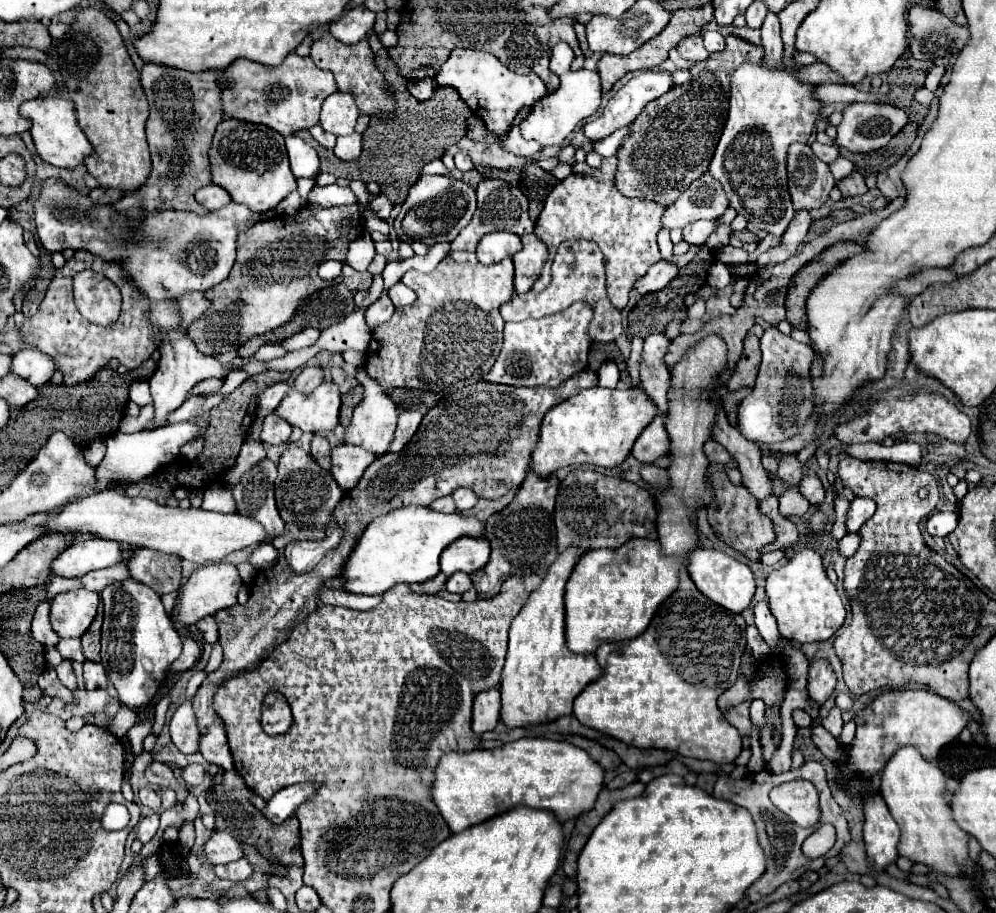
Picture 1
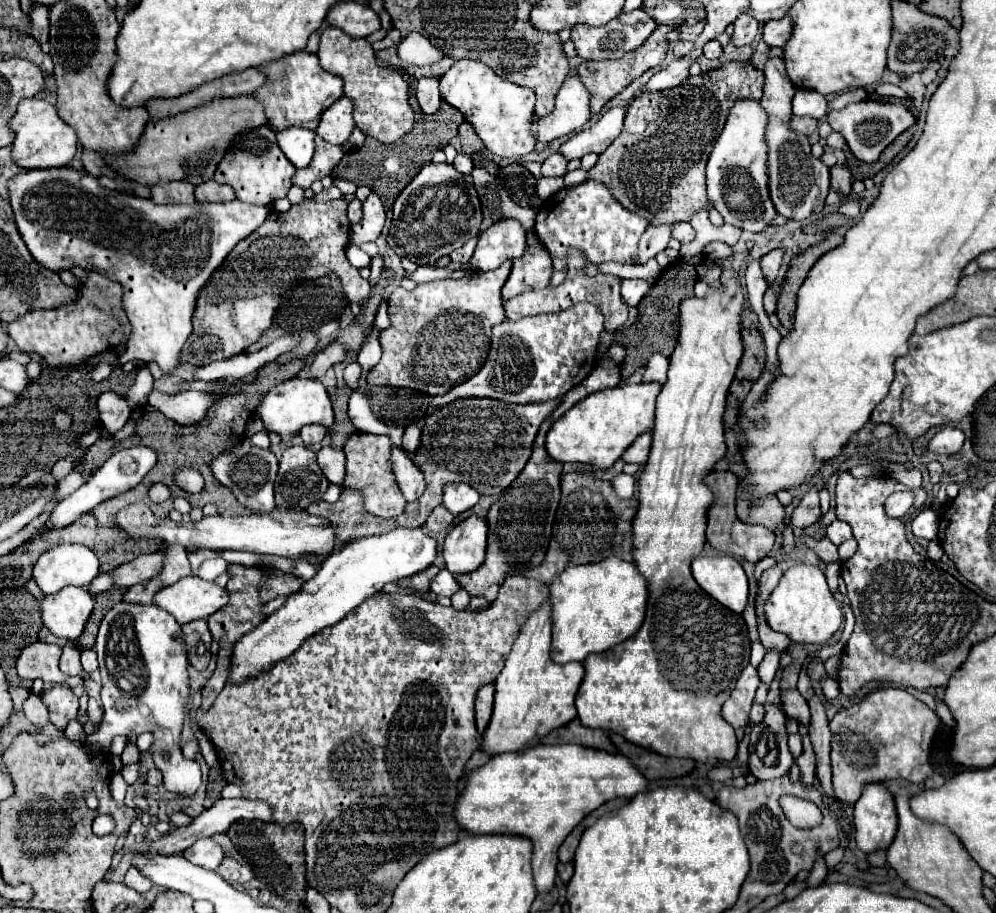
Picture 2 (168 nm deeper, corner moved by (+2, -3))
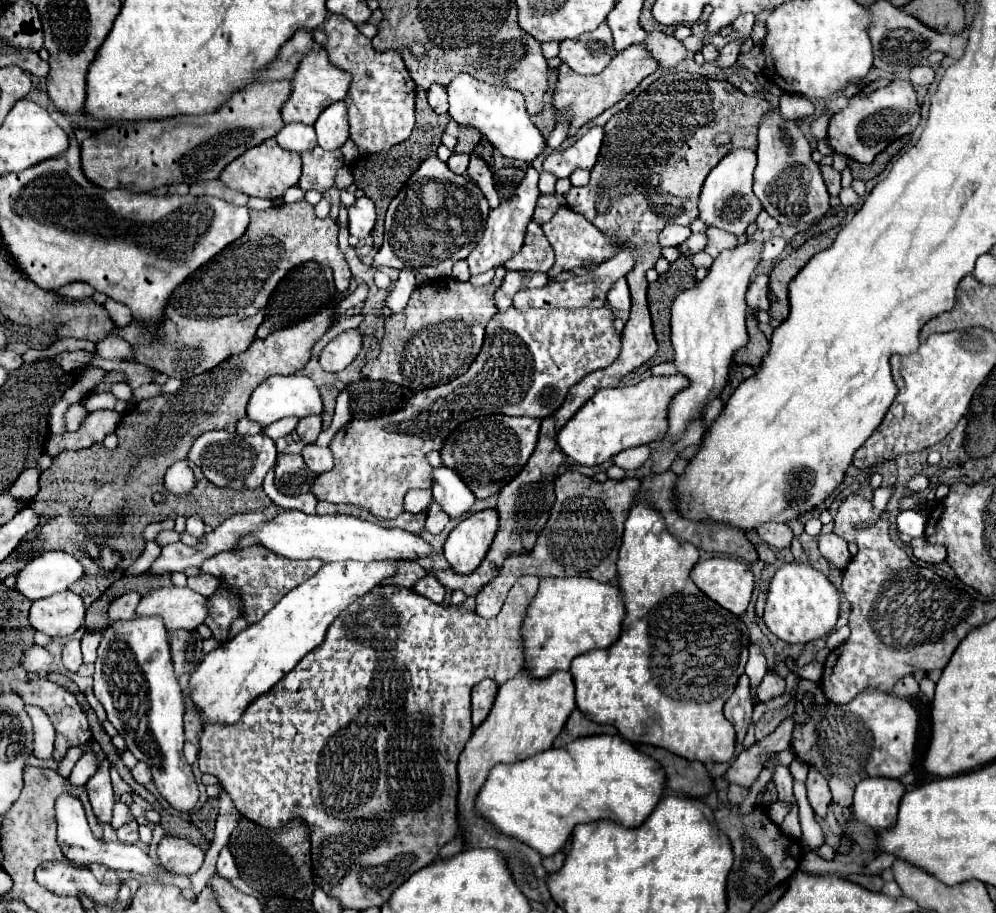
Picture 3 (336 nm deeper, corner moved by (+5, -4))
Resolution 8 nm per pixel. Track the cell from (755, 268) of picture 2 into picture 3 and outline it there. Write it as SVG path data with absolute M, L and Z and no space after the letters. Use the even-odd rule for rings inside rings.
M772 237L772 239L768 239L768 241L764 243L764 247L762 247L760 261L776 261L776 259L782 255L784 247L786 247L786 239L782 239L782 237Z

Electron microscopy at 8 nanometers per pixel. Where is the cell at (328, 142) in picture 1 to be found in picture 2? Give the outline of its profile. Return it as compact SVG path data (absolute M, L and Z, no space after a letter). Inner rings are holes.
M315 138L315 154L311 164L305 170L297 170L293 176L293 184L297 184L299 188L309 188L315 180L321 180L325 176L331 176L331 170L341 162L343 158L343 150L341 146L329 144L323 138Z

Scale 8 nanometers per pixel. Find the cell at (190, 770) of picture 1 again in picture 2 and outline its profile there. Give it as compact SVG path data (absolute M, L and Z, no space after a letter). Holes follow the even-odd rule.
M119 602L109 610L99 626L95 650L101 672L101 702L105 716L99 732L87 736L87 746L109 750L113 736L151 732L153 744L149 754L157 770L163 774L163 786L179 796L191 796L201 784L201 770L195 760L187 760L181 752L181 728L185 706L189 700L189 674L185 640L181 626L171 614L159 606L141 606Z

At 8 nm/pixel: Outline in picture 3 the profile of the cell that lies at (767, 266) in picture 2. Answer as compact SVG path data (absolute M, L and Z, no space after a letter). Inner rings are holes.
M758 275L746 293L746 303L752 309L768 309L768 275Z

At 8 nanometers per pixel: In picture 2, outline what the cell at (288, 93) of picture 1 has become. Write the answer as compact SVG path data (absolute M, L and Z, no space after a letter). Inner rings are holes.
M305 50L293 52L283 60L269 62L261 70L267 74L267 82L255 92L255 96L265 104L269 126L275 130L285 130L291 126L315 130L321 114L343 96L343 80L331 72L325 72L317 54L309 54Z

